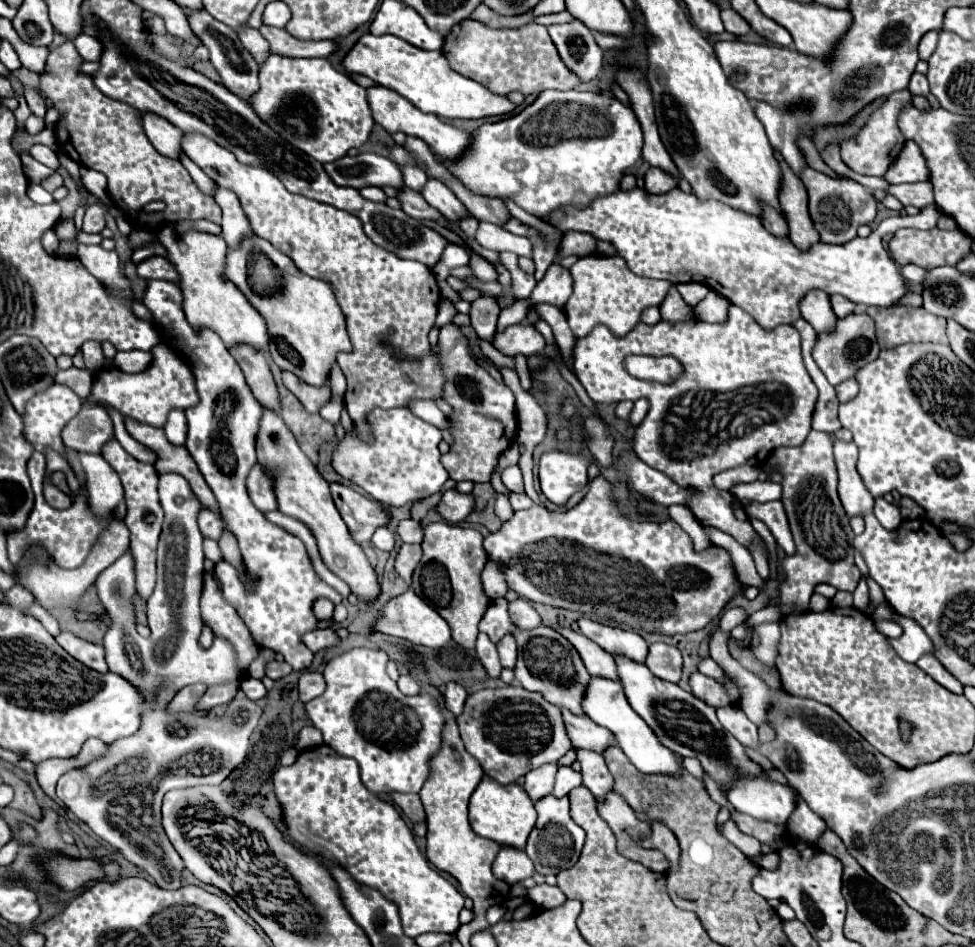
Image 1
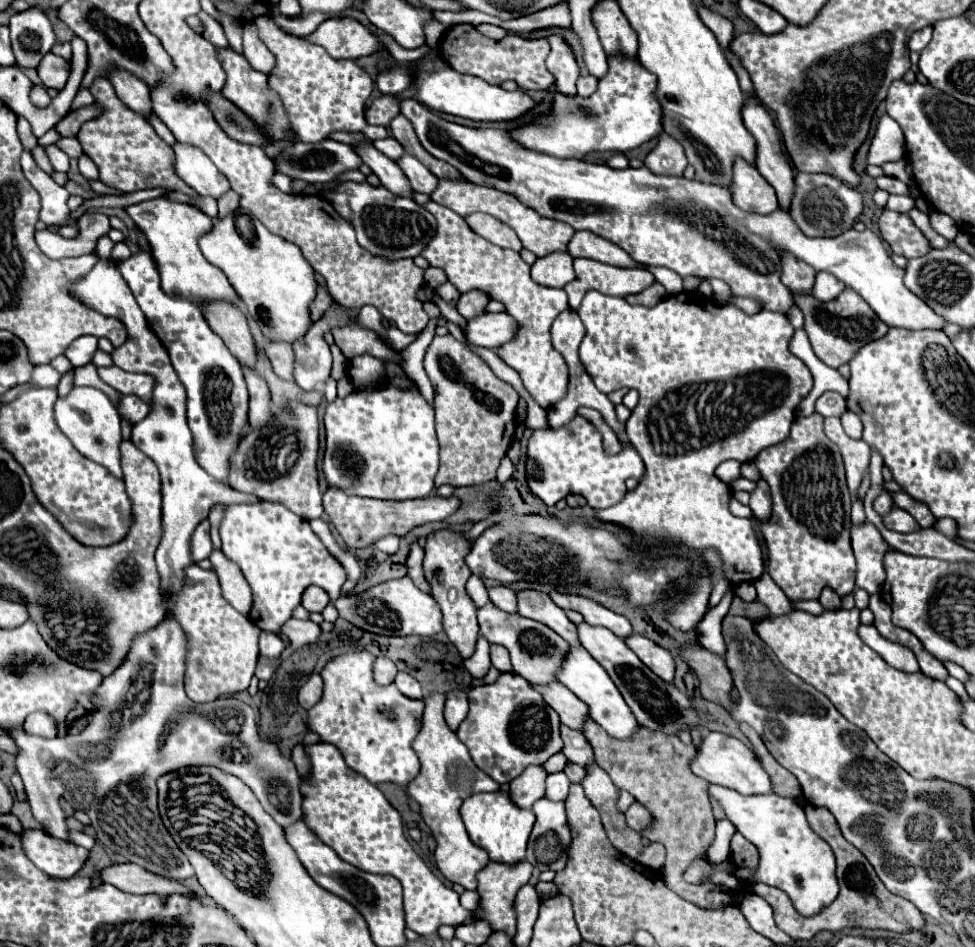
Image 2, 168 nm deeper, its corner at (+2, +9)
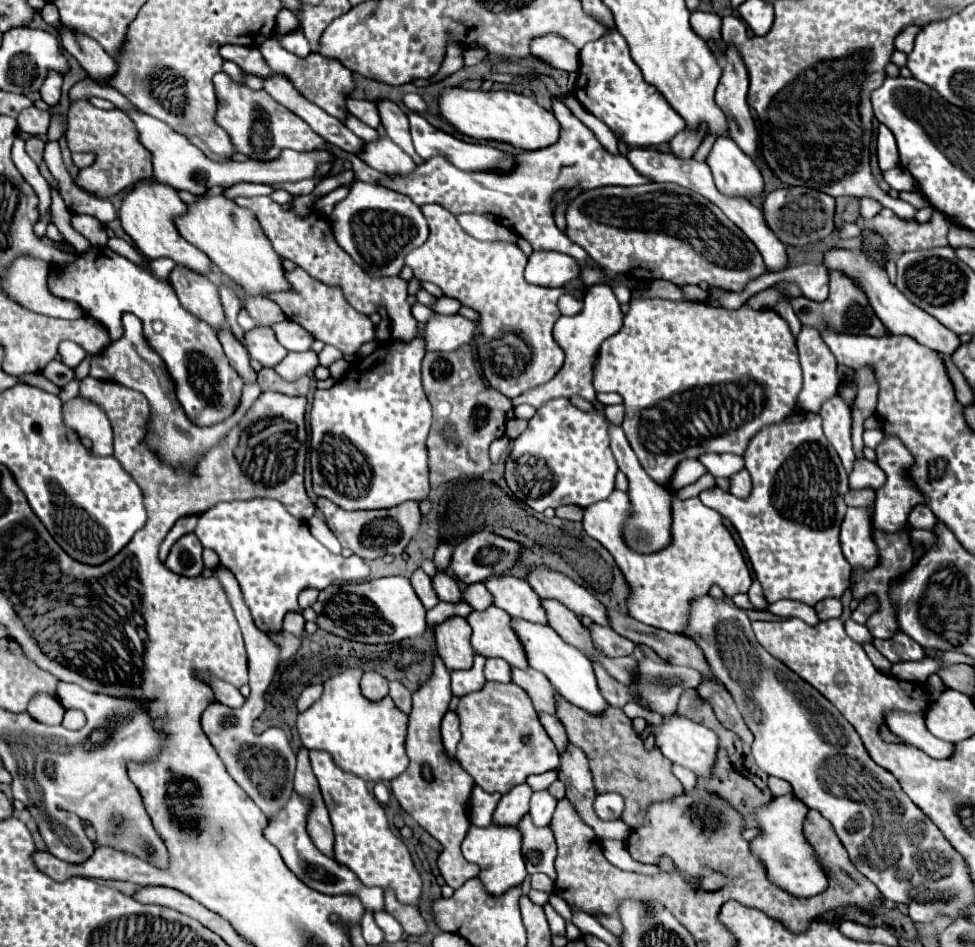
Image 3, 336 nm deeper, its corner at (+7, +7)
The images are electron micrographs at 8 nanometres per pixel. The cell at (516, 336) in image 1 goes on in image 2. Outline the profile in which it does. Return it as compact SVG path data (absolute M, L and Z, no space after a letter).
M482 313L466 321L462 329L468 343L476 347L496 349L498 345L510 341L516 333L516 321L508 313Z

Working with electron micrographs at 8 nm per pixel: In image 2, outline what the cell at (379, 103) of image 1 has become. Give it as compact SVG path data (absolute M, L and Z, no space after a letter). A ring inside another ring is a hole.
M404 99L400 113L412 121L422 147L436 159L460 169L468 181L512 193L548 219L592 231L624 249L636 263L662 265L680 277L716 277L726 281L736 297L752 297L768 311L786 313L794 301L780 281L780 247L814 269L834 273L890 327L942 329L946 325L940 315L906 289L904 269L892 263L882 239L870 229L862 233L850 229L838 237L812 239L800 233L784 211L756 215L736 209L728 189L720 185L656 175L648 167L618 171L608 165L536 153L516 145L500 129L472 129L444 121L416 99ZM698 225L712 227L712 237L698 231Z

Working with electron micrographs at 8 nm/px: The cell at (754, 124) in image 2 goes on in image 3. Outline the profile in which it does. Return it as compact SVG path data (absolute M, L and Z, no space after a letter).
M727 47L727 53L723 57L723 77L721 83L717 87L715 93L715 101L717 105L723 109L723 113L727 115L729 121L729 135L731 139L741 147L741 151L745 155L749 155L751 159L757 159L759 148L759 130L749 105L747 105L747 89L749 89L749 75L747 69L743 67L743 61L739 59L739 53L735 53L735 47Z

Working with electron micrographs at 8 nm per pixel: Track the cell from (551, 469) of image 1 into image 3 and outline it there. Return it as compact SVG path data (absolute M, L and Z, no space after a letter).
M553 399L529 421L529 427L513 441L505 465L505 479L511 491L537 513L559 505L589 507L607 499L615 489L619 467L609 449L605 419L597 411L583 413L569 399Z

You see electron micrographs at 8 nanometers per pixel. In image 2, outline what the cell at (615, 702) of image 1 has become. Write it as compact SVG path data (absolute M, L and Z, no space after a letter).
M580 645L578 647L570 647L566 653L566 661L564 665L558 669L556 679L566 685L580 701L584 701L590 709L590 717L604 727L606 733L610 733L616 739L626 739L634 733L634 729L638 727L636 717L632 715L632 711L628 709L626 701L622 699L620 691L616 689L616 685L612 683L612 679L608 677L608 673L604 671L604 667L598 665L596 659L590 657L588 651L584 651Z

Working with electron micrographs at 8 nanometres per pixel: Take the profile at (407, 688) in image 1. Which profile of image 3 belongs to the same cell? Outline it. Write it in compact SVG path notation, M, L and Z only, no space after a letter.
M391 681L389 683L389 695L393 697L395 705L399 705L401 711L407 711L407 713L411 711L411 691L403 683Z

